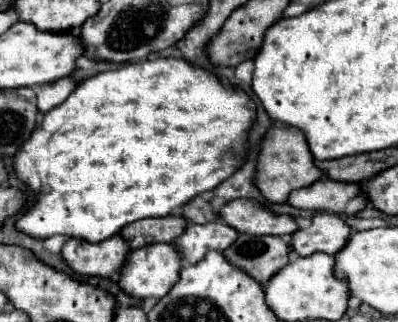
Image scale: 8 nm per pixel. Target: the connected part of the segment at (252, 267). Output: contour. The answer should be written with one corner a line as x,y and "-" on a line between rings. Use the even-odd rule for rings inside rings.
240,234
222,254
234,268
246,272
260,286
266,286
268,280
290,262
288,242
276,236

